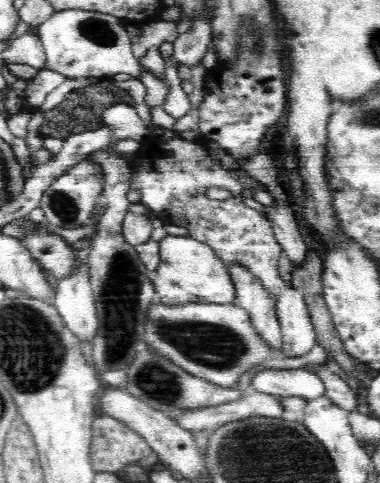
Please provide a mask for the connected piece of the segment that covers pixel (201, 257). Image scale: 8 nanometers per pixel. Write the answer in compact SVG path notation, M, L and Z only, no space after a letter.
M167 235L160 242L160 264L156 271L156 277L151 281L153 288L157 292L159 304L165 306L176 306L176 304L189 303L216 303L228 304L236 299L236 289L232 282L231 274L216 252L212 251L208 245L190 236Z

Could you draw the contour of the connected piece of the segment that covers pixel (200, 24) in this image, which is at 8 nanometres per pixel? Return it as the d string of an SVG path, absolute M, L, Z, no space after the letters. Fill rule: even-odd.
M211 14L196 16L192 28L178 34L173 40L173 58L181 64L193 67L202 62L212 40Z

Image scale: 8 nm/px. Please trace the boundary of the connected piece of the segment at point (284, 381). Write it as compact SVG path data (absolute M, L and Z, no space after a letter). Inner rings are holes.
M264 369L252 379L251 391L272 394L278 398L301 396L312 400L323 396L324 382L310 369Z

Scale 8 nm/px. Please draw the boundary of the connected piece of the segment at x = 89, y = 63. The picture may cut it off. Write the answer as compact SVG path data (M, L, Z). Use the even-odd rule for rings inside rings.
M82 9L55 11L40 24L37 32L45 50L46 69L72 80L110 77L120 72L141 80L140 63L132 52L131 34L115 16Z

